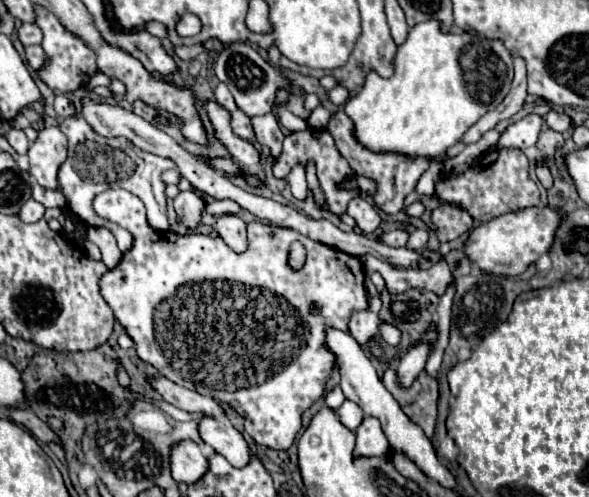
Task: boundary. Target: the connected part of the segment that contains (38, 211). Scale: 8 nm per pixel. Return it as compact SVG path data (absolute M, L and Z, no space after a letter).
M30 198L28 202L24 202L24 206L22 206L22 210L20 210L18 216L24 222L38 222L40 218L44 218L44 212L46 212L46 208L40 202L36 202L34 198Z

